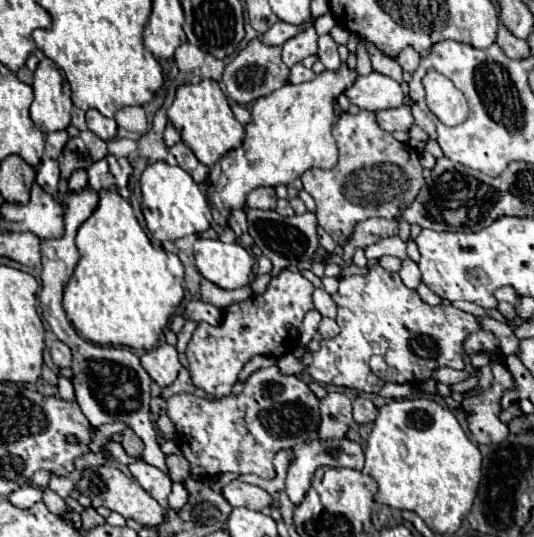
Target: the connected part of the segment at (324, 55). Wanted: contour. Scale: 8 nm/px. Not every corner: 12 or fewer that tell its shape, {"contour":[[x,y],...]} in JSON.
{"contour":[[330,35],[318,37],[318,59],[338,69],[338,45]]}

